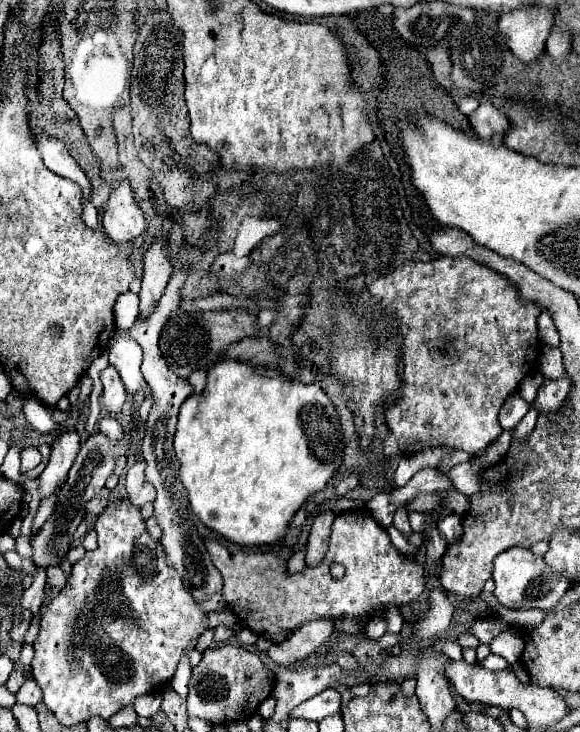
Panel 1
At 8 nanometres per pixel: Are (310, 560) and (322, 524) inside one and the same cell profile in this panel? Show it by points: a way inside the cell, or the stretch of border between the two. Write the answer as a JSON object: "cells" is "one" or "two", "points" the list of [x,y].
{"cells":"one","points":[[315,542]]}

